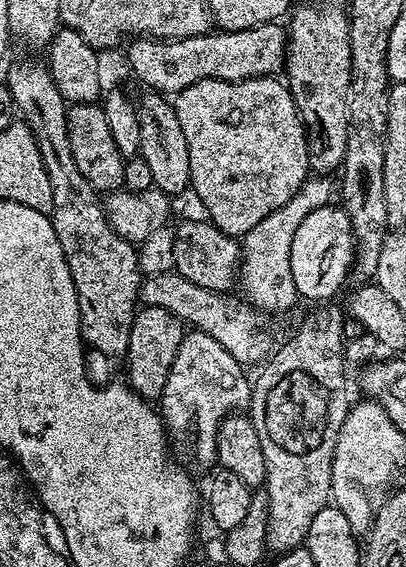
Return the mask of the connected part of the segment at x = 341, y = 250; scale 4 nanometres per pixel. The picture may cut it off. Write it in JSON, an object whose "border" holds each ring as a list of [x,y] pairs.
{"border":[[[330,205],[328,207],[320,207],[315,209],[315,213],[307,213],[307,218],[303,221],[303,225],[299,225],[299,229],[295,229],[295,241],[291,241],[291,277],[295,277],[295,289],[298,296],[304,299],[321,299],[317,301],[329,301],[333,294],[340,289],[349,279],[349,269],[353,265],[353,230],[351,229],[351,221],[347,217],[345,208],[340,205]]]}

